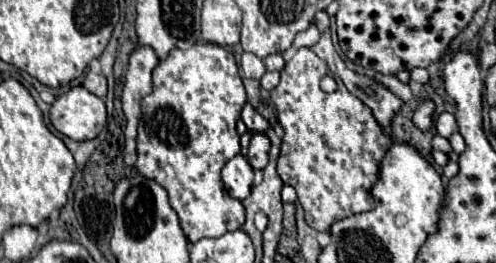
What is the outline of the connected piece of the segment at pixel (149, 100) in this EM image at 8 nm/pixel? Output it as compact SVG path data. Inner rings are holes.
M195 43L191 49L173 49L165 61L153 71L153 91L143 97L143 117L137 135L137 171L163 185L169 195L169 205L181 221L181 229L189 243L203 237L221 237L227 231L235 231L245 221L245 211L239 199L229 197L223 191L221 167L239 153L239 135L235 129L241 109L247 103L245 87L239 77L235 57L213 43Z

